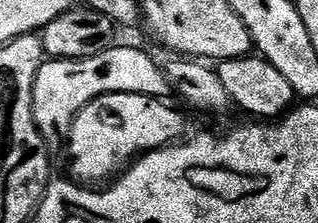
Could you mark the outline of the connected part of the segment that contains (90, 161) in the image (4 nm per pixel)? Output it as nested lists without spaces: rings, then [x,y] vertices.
[[[105,93],[87,102],[67,137],[68,175],[82,185],[97,186],[100,180],[116,177],[138,154],[180,141],[186,135],[185,116],[165,103],[169,102],[137,93]]]

